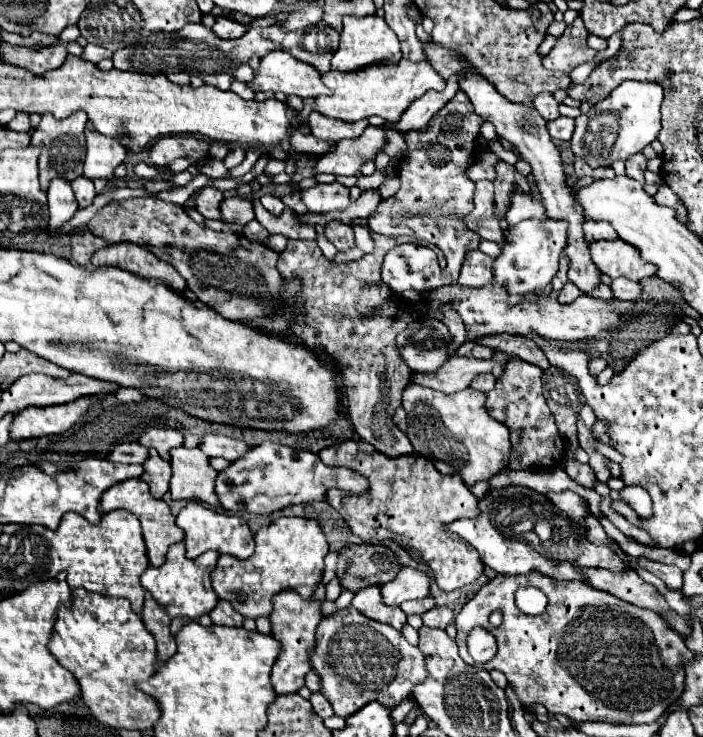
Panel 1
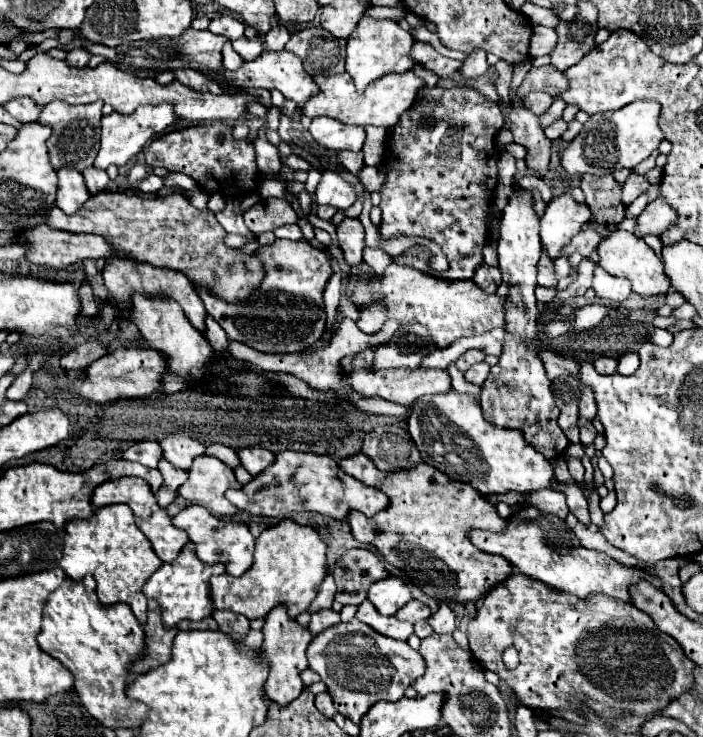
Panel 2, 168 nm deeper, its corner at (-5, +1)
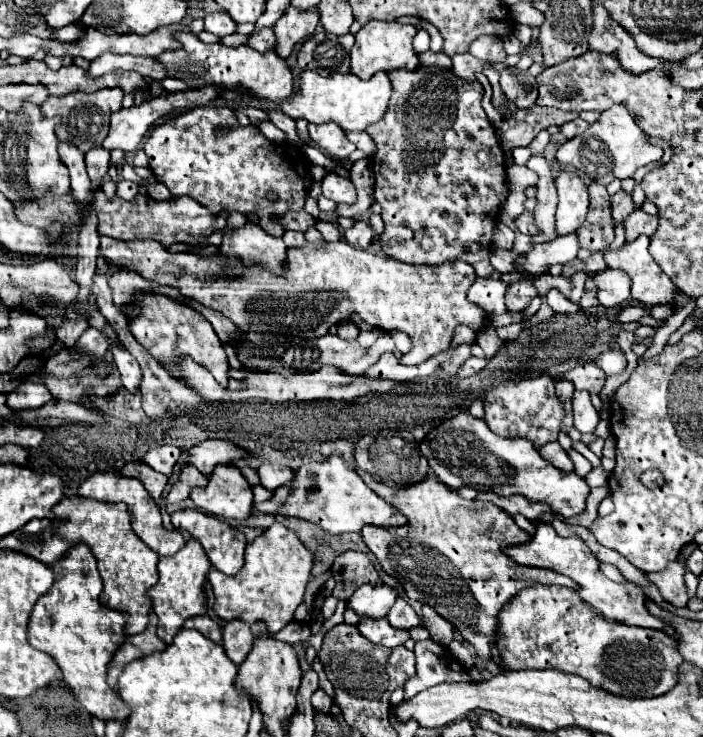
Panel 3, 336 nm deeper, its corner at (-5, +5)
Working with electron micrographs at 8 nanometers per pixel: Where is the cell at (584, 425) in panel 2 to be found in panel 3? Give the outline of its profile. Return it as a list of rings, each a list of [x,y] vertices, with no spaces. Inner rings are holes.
[[[576,390],[574,398],[572,398],[572,408],[574,408],[574,426],[582,432],[582,434],[590,434],[594,432],[594,428],[598,426],[600,418],[596,408],[590,402],[590,394],[586,390]]]

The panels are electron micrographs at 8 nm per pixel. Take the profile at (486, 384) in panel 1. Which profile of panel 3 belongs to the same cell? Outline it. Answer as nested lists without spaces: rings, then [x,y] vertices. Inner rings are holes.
[[[468,358],[468,360],[458,368],[458,376],[460,376],[460,378],[474,376],[474,374],[478,374],[480,370],[484,370],[484,366],[486,366],[486,360],[484,360],[484,358]]]

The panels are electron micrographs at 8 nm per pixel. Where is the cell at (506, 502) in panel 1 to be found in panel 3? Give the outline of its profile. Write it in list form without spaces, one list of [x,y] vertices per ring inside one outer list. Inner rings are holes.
[[[538,524],[536,526],[536,534],[528,544],[522,546],[512,546],[504,550],[514,562],[522,564],[522,566],[534,566],[534,568],[546,568],[546,570],[554,570],[558,574],[564,574],[572,580],[576,580],[582,588],[578,590],[580,598],[584,602],[588,602],[590,606],[594,606],[596,610],[600,610],[606,618],[628,624],[628,626],[642,626],[642,628],[652,628],[652,630],[660,630],[668,636],[672,636],[678,642],[678,634],[676,630],[672,630],[670,626],[666,626],[662,620],[658,620],[656,616],[652,616],[644,604],[644,592],[628,582],[628,584],[616,584],[612,580],[608,580],[600,568],[598,568],[598,560],[592,556],[590,548],[578,538],[578,536],[568,536],[562,538],[556,534],[556,530],[550,524]]]

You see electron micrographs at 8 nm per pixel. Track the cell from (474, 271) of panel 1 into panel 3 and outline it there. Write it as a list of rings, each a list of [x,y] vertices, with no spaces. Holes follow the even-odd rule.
[[[476,278],[476,282],[468,290],[468,298],[476,306],[482,306],[486,314],[504,314],[506,312],[504,292],[506,292],[506,284],[502,280]]]

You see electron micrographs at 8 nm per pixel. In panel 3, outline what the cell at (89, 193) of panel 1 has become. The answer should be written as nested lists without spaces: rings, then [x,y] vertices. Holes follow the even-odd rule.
[[[94,146],[94,150],[90,150],[90,154],[86,154],[88,176],[94,184],[100,184],[106,180],[108,162],[110,162],[110,152],[104,146]]]

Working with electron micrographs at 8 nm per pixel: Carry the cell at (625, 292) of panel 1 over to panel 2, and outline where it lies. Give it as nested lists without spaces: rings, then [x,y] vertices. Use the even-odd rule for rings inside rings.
[[[600,266],[596,268],[592,288],[596,290],[598,298],[606,298],[606,300],[614,300],[614,302],[626,300],[630,296],[630,292],[632,292],[630,282],[626,282],[626,278],[612,276],[606,270],[602,270]]]

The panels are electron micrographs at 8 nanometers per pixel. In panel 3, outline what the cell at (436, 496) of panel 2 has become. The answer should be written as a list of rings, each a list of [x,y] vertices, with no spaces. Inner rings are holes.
[[[358,470],[358,474],[372,490],[376,490],[378,496],[386,498],[388,504],[396,506],[408,518],[408,526],[398,528],[400,534],[398,534],[398,530],[376,528],[376,526],[366,526],[362,530],[364,542],[368,544],[368,548],[380,562],[382,570],[400,580],[408,598],[420,600],[422,604],[432,606],[442,618],[448,618],[448,622],[454,626],[454,630],[458,630],[462,634],[462,638],[474,646],[478,658],[482,658],[482,660],[492,658],[490,644],[496,642],[498,614],[504,608],[506,600],[520,594],[520,590],[530,588],[534,584],[554,584],[554,586],[566,586],[572,590],[578,588],[576,582],[570,582],[570,578],[566,578],[562,574],[554,574],[550,570],[538,570],[538,568],[530,568],[530,566],[520,566],[514,560],[506,558],[502,548],[526,544],[530,540],[530,534],[526,530],[520,530],[516,526],[516,522],[512,520],[512,516],[504,514],[504,510],[500,510],[498,506],[496,506],[496,512],[490,512],[488,508],[482,508],[482,510],[466,508],[466,506],[462,506],[462,498],[452,488],[440,484],[434,474],[426,476],[424,482],[406,486],[402,490],[394,490],[382,482],[374,482],[370,478],[370,474],[366,474],[362,470]]]

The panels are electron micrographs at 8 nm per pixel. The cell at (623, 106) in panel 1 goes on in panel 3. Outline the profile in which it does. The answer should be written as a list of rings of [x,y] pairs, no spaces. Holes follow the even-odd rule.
[[[618,104],[610,110],[602,112],[600,118],[590,124],[590,128],[584,134],[578,134],[576,138],[568,140],[556,154],[562,168],[576,170],[590,180],[596,180],[598,184],[608,186],[612,178],[626,180],[632,178],[634,172],[640,166],[648,166],[652,162],[658,162],[662,158],[662,148],[650,146],[648,136],[640,130],[640,126],[634,122],[634,116],[628,112],[626,106]]]

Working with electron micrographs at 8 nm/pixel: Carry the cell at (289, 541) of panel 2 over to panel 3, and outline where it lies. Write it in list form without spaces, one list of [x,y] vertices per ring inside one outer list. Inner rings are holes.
[[[276,522],[246,546],[246,562],[236,576],[226,576],[214,568],[208,572],[208,580],[216,596],[214,612],[226,622],[242,620],[250,626],[254,622],[264,622],[268,632],[276,634],[292,622],[294,610],[302,604],[310,570],[312,552],[306,550],[294,532]]]

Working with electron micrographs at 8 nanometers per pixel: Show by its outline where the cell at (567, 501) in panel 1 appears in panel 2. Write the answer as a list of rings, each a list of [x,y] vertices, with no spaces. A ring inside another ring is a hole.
[[[538,490],[534,494],[530,494],[526,498],[526,504],[532,504],[536,506],[538,510],[542,512],[548,512],[548,514],[558,514],[560,518],[566,518],[568,516],[568,504],[566,504],[566,496],[558,490]]]

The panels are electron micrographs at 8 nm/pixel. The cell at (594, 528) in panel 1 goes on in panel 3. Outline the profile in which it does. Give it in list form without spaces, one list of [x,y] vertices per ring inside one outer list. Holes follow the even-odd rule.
[[[460,410],[454,418],[444,420],[434,428],[420,444],[420,452],[426,456],[432,474],[450,488],[470,486],[478,492],[494,494],[522,494],[532,502],[548,504],[562,518],[572,518],[584,510],[584,502],[590,494],[590,486],[576,472],[562,472],[540,458],[540,452],[524,438],[500,438],[484,420],[474,418],[466,410]]]

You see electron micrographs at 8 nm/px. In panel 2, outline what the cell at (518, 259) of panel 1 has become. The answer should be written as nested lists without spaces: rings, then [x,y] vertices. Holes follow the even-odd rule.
[[[562,194],[548,202],[542,216],[542,250],[550,260],[556,260],[564,246],[580,232],[582,224],[588,222],[590,208],[578,204],[572,196]]]

